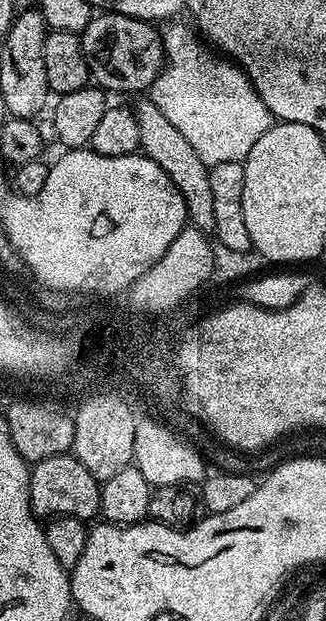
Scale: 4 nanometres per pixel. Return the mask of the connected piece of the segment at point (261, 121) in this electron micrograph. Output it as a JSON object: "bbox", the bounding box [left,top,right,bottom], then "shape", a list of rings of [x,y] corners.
{"bbox":[149,22,271,166],"shape":[[[179,22],[168,23],[171,25],[162,29],[165,67],[159,71],[159,77],[151,83],[149,99],[155,103],[157,110],[161,110],[161,114],[165,114],[165,118],[169,118],[169,122],[173,122],[173,126],[177,126],[177,130],[181,130],[181,135],[193,146],[193,150],[197,150],[201,162],[209,166],[221,162],[242,162],[246,160],[249,150],[253,150],[257,138],[261,138],[261,134],[265,134],[265,130],[271,128],[271,112],[265,106],[265,102],[261,102],[257,90],[251,85],[251,79],[244,74],[238,63],[212,51],[200,39],[194,27],[186,23],[175,23]]]}

